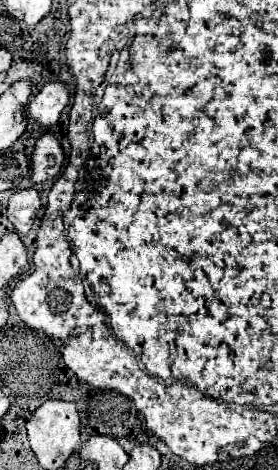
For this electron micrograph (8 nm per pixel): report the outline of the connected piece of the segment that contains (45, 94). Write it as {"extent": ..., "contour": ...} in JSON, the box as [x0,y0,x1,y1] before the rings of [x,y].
{"extent":[28,82,70,128],"contour":[[[48,82],[44,88],[30,100],[28,116],[34,118],[44,128],[50,128],[58,122],[62,110],[70,98],[70,88],[62,82]]]}

